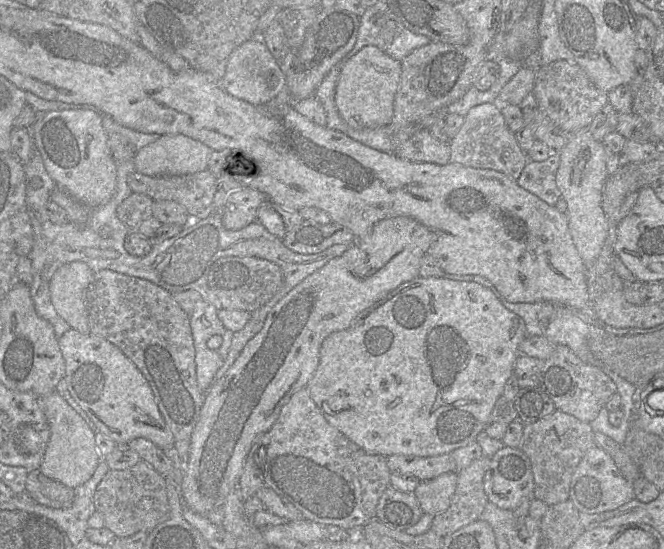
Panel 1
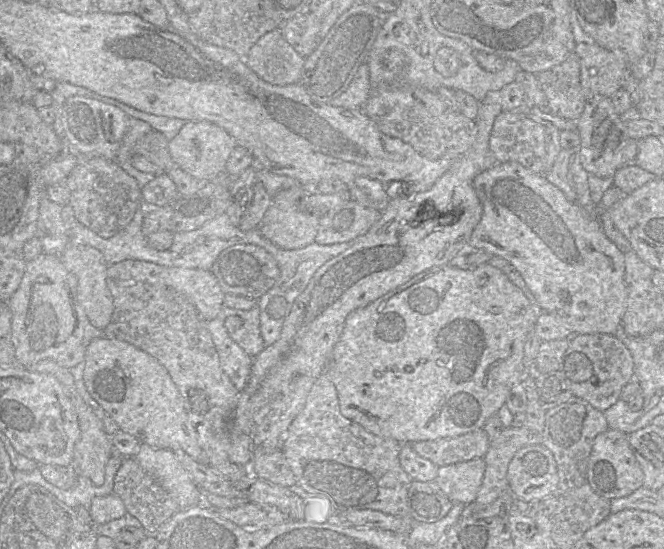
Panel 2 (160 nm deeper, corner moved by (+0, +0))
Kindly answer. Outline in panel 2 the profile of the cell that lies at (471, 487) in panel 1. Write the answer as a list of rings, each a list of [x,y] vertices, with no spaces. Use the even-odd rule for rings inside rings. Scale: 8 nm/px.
[[[525,370],[525,377],[521,382],[526,392],[526,422],[521,428],[505,428],[490,441],[490,446],[483,457],[485,462],[485,472],[481,487],[478,491],[475,501],[465,506],[464,516],[466,513],[476,513],[486,509],[508,488],[507,471],[510,461],[515,453],[523,447],[530,445],[542,444],[543,431],[546,412],[539,404],[539,396],[536,390],[534,374],[528,376]]]

